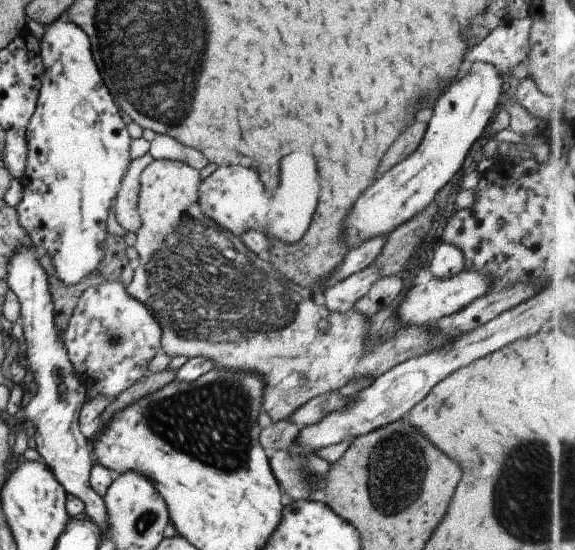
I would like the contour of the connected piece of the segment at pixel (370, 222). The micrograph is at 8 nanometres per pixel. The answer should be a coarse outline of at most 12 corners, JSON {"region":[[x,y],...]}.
{"region":[[474,62],[436,100],[408,158],[354,204],[350,249],[434,203],[501,107]]}

